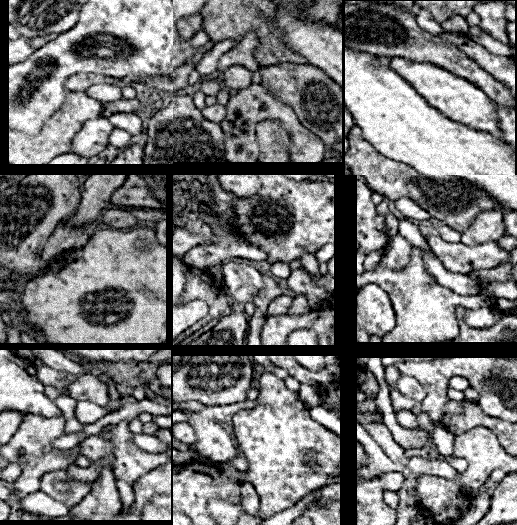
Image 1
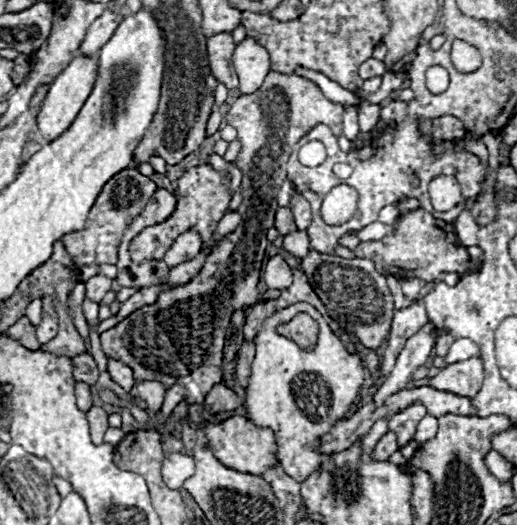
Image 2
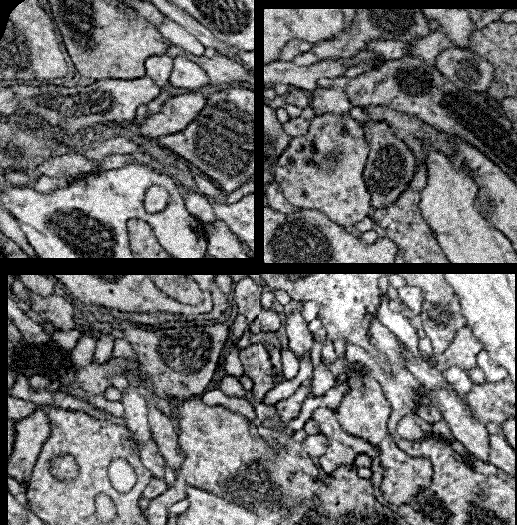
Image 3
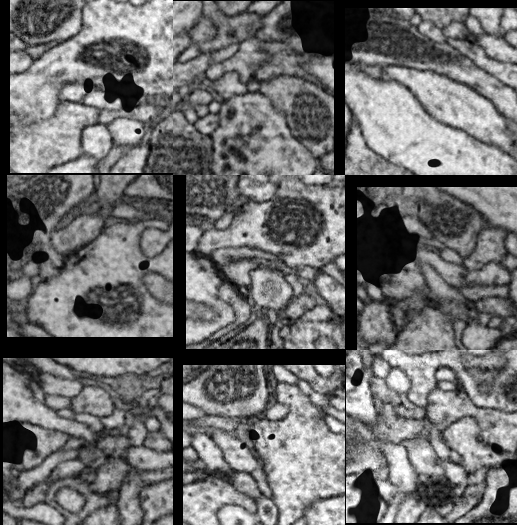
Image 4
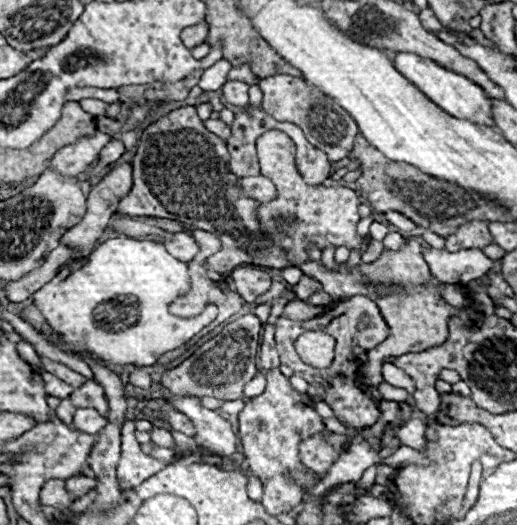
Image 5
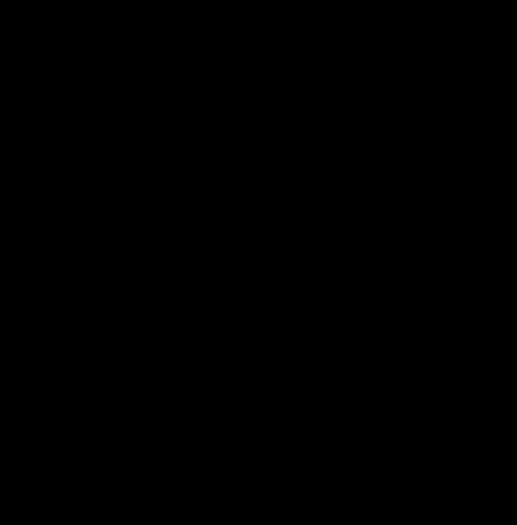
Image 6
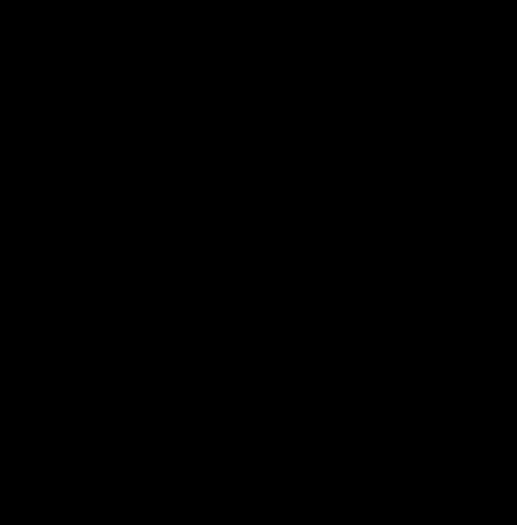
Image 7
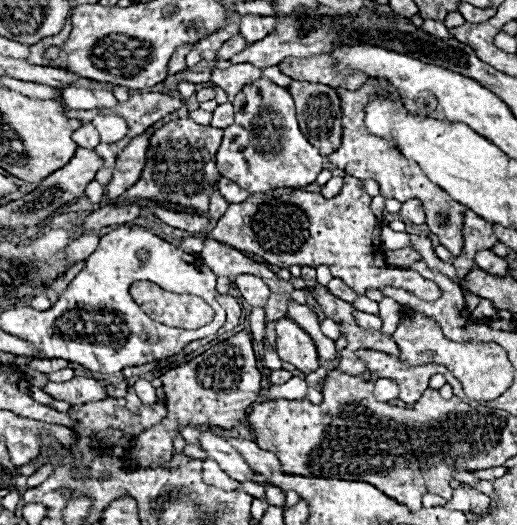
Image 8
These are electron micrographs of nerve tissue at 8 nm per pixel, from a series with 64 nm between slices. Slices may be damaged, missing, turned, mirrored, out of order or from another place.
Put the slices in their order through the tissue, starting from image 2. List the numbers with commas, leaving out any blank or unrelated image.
2, 5, 1, 4, 3, 8

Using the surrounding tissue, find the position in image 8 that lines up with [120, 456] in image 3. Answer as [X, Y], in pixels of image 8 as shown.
[213, 491]

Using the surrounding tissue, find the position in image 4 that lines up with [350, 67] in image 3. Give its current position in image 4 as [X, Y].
[230, 43]

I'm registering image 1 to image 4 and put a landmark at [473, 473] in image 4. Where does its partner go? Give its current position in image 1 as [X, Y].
[483, 482]

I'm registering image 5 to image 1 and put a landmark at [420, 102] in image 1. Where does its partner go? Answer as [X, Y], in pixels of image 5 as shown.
[423, 101]

